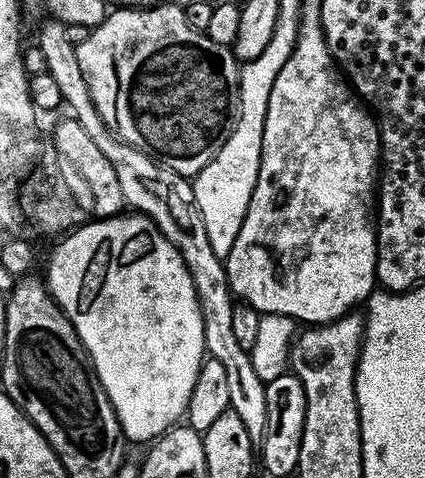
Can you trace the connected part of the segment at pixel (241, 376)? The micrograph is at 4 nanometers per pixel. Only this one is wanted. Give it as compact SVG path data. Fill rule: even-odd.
M46 19L42 30L38 33L36 48L44 55L46 72L56 79L56 87L60 87L63 102L72 112L73 120L84 127L84 132L91 137L92 143L104 151L104 157L112 163L116 170L116 179L120 179L120 191L123 202L131 210L143 217L149 217L152 223L180 251L184 259L184 267L188 267L188 275L192 275L192 283L196 287L196 299L200 303L200 315L204 319L204 339L207 354L220 359L228 378L228 399L230 408L244 422L250 438L258 443L264 435L264 423L268 423L268 399L266 398L266 382L256 375L256 367L252 367L249 352L240 347L236 334L232 331L232 311L235 302L232 300L228 275L223 258L212 251L212 243L208 243L208 234L204 232L204 219L200 219L200 207L196 207L196 195L193 184L176 171L164 167L159 161L148 156L144 151L132 147L120 140L100 119L96 107L92 103L92 95L88 83L84 79L84 71L80 71L80 63L76 59L76 46L68 43L64 35L65 24L53 19Z

